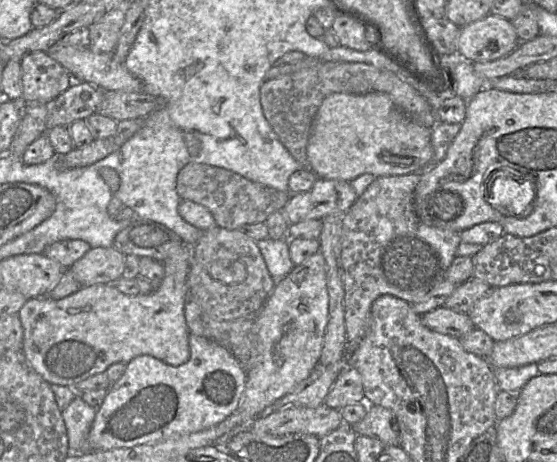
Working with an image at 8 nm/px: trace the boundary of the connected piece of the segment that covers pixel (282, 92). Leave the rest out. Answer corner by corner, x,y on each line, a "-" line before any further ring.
318,62
298,72
265,81
260,88
263,113
272,129
302,168
308,168
307,145
313,119
322,101
332,93
363,95
370,92
388,94
412,120
426,127
435,125
435,116
427,99
395,73
366,63

